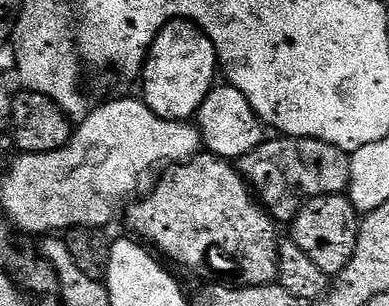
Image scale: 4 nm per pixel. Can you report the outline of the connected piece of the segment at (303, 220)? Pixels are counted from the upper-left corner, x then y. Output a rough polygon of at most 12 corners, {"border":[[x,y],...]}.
{"border":[[346,194],[308,200],[289,235],[328,275],[357,249],[361,222]]}

